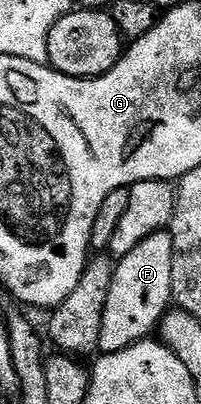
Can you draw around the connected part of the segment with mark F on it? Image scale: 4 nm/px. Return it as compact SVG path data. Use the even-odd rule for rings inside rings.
M162 231L143 239L135 251L116 262L111 291L107 294L107 311L103 311L103 331L99 346L102 354L118 353L136 341L146 340L158 328L173 301L173 241Z

